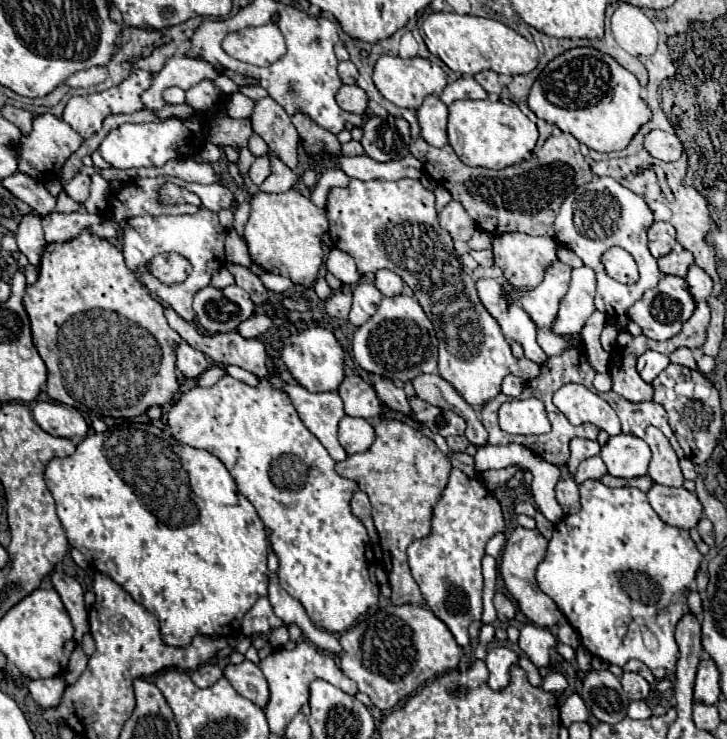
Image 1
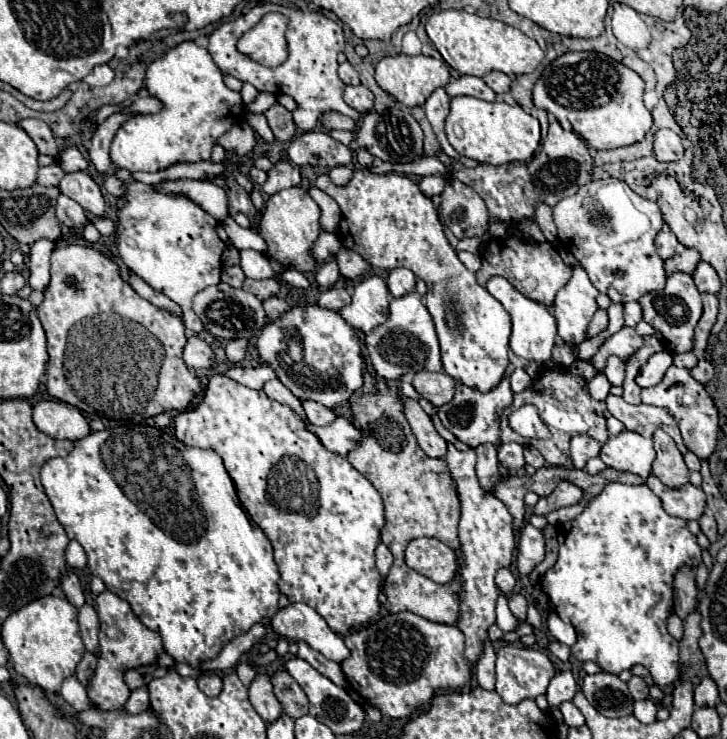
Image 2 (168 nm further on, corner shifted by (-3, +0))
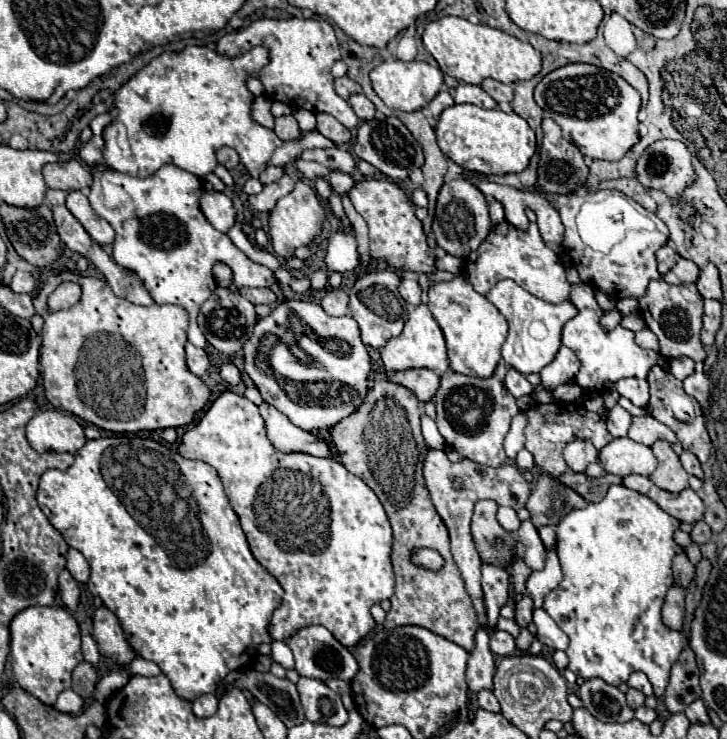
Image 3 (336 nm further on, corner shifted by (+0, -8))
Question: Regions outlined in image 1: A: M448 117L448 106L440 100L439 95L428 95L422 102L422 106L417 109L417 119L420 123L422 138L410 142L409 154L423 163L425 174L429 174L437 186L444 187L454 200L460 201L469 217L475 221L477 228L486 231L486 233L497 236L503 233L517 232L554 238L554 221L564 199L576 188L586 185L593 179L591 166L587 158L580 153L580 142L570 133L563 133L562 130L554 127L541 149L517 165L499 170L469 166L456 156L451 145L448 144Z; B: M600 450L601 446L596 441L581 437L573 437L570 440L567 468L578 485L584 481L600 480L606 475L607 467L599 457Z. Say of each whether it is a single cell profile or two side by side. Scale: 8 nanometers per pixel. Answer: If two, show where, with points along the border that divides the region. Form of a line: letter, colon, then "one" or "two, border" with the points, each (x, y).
A: two, border (422, 138), (431, 146), (440, 147), (447, 144)
B: two, border (598, 455), (595, 454), (585, 458), (577, 466), (574, 475)

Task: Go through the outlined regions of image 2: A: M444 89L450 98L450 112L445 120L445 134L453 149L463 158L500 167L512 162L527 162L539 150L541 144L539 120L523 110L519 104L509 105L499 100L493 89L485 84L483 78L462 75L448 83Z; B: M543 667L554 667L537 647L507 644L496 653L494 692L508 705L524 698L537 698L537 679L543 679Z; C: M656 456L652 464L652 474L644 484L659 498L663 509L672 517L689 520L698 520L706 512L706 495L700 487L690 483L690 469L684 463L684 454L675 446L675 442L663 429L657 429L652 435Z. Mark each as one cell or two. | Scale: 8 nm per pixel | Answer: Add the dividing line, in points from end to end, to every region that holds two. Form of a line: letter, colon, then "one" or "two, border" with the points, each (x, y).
A: two, border (450, 98), (464, 94), (488, 101), (497, 98)
B: one
C: two, border (651, 474), (654, 474), (668, 487), (677, 487), (689, 482)

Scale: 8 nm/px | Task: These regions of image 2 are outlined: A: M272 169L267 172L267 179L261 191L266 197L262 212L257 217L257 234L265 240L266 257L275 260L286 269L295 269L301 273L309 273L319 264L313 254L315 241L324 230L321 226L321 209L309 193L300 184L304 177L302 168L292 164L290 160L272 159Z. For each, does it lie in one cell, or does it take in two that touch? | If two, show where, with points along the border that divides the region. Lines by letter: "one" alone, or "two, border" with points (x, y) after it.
A: two, border (299, 186), (283, 188), (266, 197)

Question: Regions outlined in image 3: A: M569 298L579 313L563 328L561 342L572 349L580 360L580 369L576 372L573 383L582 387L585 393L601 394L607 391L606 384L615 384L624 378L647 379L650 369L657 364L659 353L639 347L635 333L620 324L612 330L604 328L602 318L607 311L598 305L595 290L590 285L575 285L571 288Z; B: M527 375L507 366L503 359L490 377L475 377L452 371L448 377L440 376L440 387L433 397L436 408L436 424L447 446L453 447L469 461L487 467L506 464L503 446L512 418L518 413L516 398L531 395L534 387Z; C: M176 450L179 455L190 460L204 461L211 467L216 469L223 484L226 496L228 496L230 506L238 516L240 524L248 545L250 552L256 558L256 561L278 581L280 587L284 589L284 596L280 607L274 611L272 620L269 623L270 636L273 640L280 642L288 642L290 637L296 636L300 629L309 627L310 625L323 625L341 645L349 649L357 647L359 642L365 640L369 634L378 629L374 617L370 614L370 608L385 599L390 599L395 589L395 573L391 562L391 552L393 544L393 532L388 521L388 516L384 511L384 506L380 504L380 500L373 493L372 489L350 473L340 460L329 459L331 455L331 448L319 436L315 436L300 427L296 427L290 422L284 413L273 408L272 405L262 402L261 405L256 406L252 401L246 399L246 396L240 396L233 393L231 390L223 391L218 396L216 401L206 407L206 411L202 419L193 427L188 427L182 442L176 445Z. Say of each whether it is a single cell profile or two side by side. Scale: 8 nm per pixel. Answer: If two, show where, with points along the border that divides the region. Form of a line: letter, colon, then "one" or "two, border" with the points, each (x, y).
A: one
B: two, border (508, 367), (504, 374), (503, 382), (505, 388), (515, 398)
C: two, border (259, 406), (264, 432), (280, 451), (328, 457)

